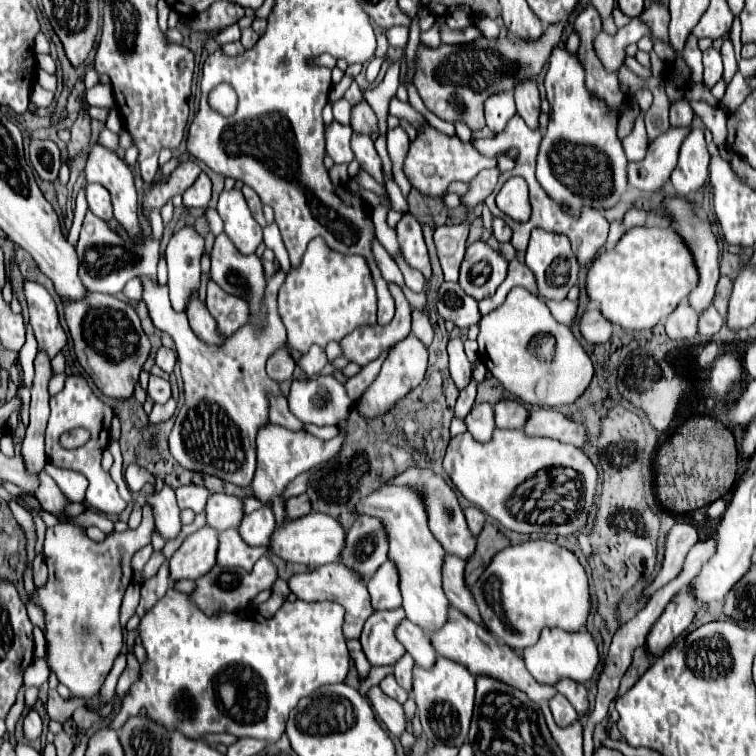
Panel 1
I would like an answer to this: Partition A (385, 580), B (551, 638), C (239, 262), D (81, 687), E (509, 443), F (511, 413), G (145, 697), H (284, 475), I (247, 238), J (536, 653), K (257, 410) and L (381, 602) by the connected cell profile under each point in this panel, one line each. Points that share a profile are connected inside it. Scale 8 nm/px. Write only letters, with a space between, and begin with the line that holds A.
A L
B J
C
D
E
F
G
H
I
K

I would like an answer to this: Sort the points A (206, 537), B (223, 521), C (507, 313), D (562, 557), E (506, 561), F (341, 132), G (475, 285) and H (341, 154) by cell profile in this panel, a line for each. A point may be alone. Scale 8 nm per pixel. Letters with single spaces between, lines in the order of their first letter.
A
B
C
D E
F H
G

